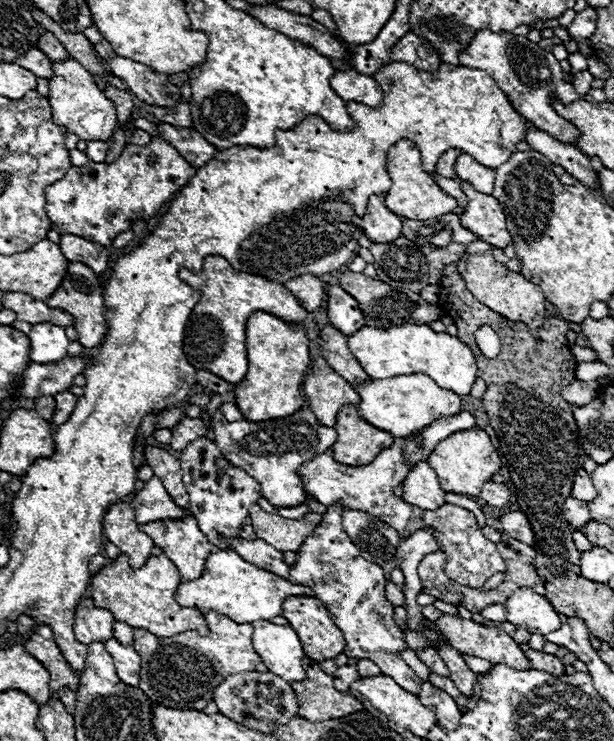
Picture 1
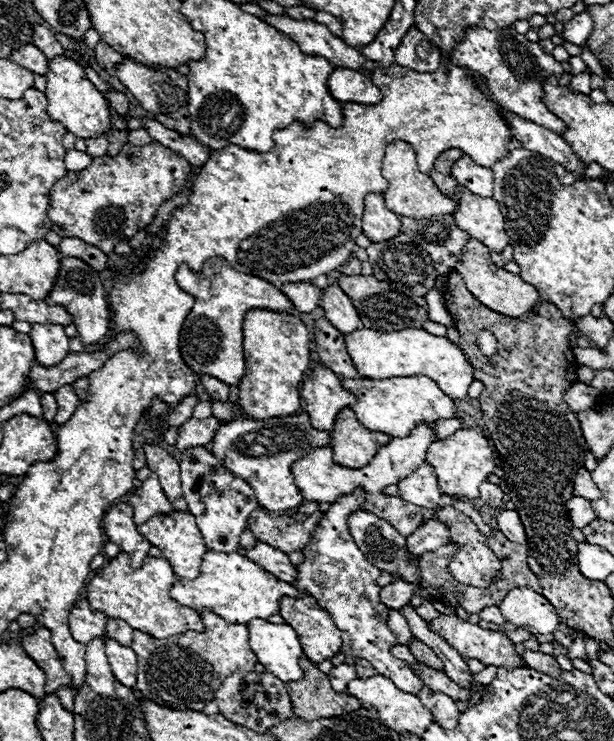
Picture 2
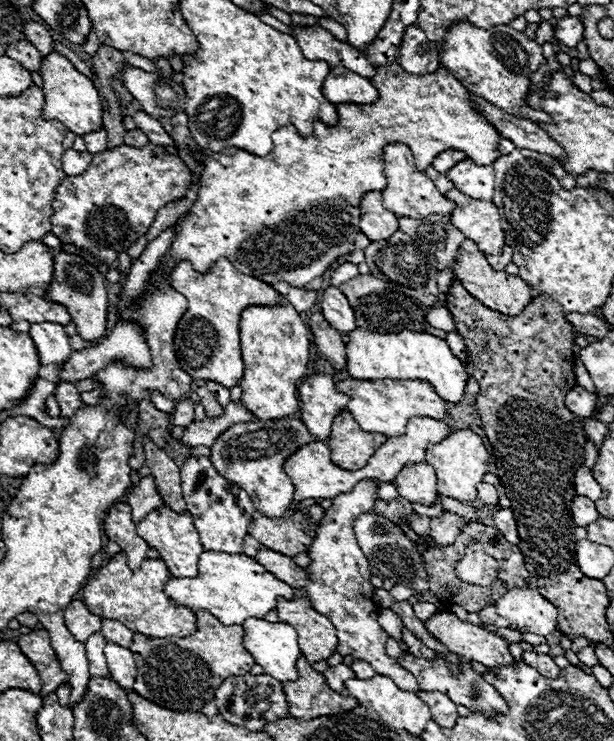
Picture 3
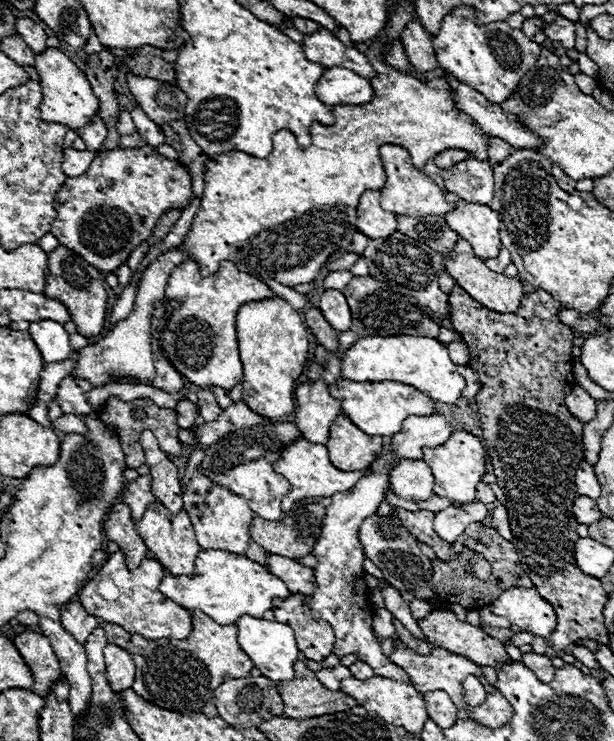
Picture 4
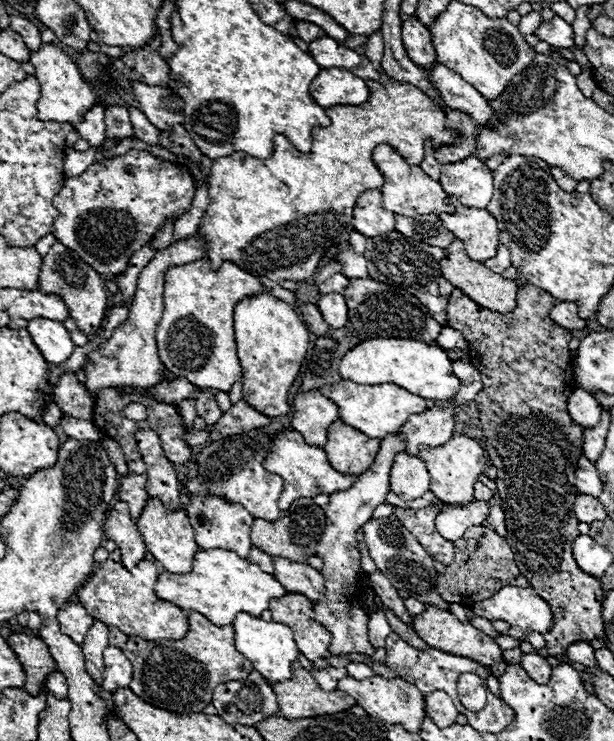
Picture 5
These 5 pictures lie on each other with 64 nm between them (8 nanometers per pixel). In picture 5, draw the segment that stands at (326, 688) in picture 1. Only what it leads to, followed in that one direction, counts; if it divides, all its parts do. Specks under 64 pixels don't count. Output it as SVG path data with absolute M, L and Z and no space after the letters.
M298 660L292 664L292 678L280 684L272 684L272 690L278 698L278 714L284 718L336 714L356 704L346 692L322 690L316 684L314 676L306 668L302 668Z

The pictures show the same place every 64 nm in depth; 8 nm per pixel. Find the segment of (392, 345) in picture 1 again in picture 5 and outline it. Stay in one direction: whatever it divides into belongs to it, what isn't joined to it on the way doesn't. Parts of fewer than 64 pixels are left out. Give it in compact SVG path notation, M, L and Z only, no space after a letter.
M364 340L364 344L358 344L356 348L352 348L352 352L346 352L346 356L340 360L338 370L344 380L352 380L358 384L392 382L426 400L450 400L460 386L460 380L454 376L446 352L436 344L424 344L416 340Z

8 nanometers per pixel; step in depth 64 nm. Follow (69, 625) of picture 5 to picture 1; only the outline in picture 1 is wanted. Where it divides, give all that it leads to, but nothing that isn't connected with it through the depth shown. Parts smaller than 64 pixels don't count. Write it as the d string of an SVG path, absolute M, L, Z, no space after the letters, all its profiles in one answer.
M82 598L80 604L76 606L74 634L76 634L76 640L80 640L82 644L110 640L112 624L114 624L114 618L110 616L110 612L96 608L90 598Z

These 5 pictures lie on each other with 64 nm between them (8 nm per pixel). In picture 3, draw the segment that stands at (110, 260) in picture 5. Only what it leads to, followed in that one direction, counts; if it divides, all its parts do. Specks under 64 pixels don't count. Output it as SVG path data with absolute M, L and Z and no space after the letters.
M148 144L144 148L120 146L114 150L104 150L94 156L90 168L84 174L66 176L60 182L60 188L56 188L56 196L52 200L52 234L58 236L62 244L72 244L92 254L98 264L110 266L120 252L126 252L140 236L146 236L162 206L184 198L190 182L192 174L188 166L180 160L180 156L170 156L162 146Z

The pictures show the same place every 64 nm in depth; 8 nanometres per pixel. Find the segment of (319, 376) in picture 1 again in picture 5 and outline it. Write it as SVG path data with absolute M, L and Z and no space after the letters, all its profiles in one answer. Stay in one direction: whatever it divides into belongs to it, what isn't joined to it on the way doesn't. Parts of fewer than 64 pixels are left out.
M312 390L298 392L294 396L292 408L292 428L302 434L306 444L322 448L326 444L328 426L338 418L338 406L332 400L324 398L320 390Z

